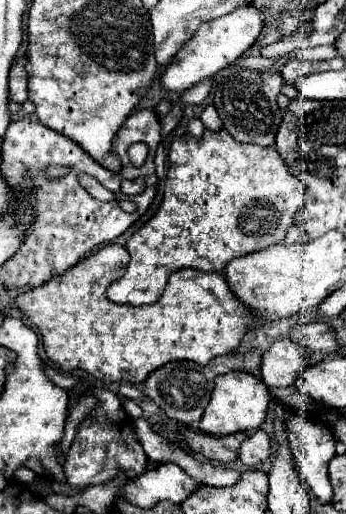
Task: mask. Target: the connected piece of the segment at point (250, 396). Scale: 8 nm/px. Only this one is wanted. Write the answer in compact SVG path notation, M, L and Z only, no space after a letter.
M231 371L231 373L219 375L215 379L215 389L213 389L209 405L205 407L199 429L205 433L213 433L213 435L233 435L239 431L259 429L259 425L265 421L271 399L273 397L269 393L269 387L251 373Z

